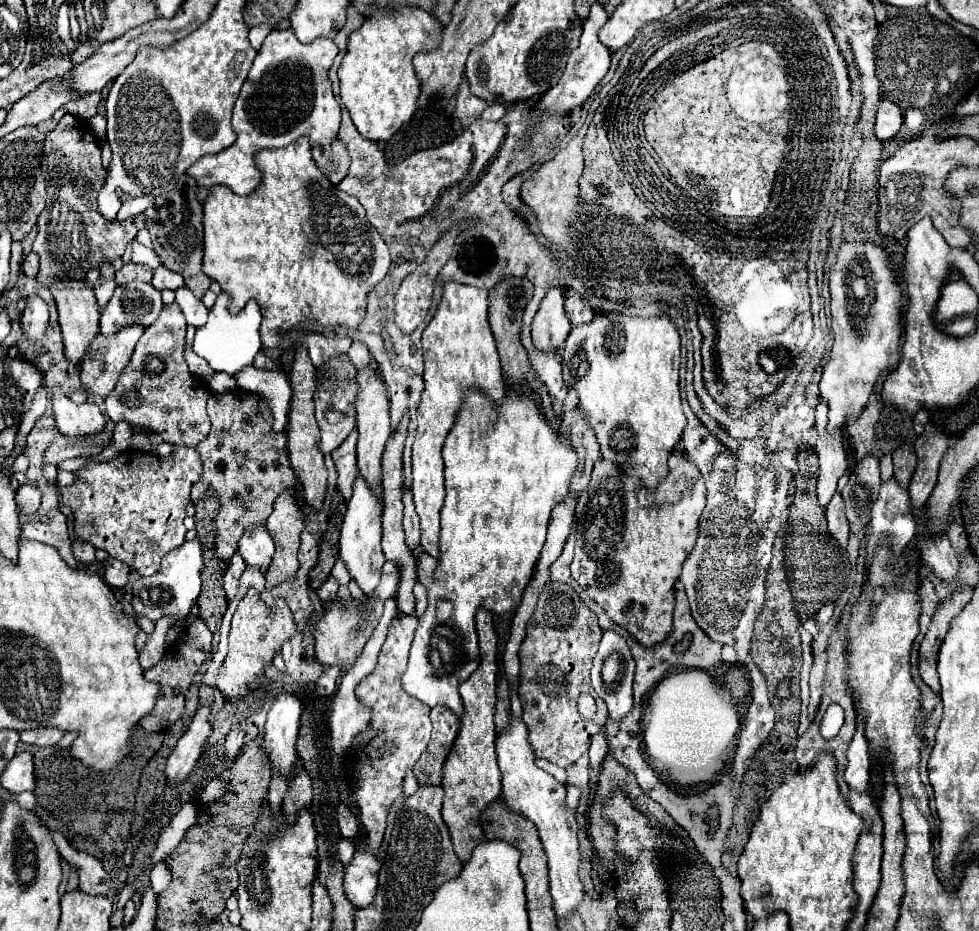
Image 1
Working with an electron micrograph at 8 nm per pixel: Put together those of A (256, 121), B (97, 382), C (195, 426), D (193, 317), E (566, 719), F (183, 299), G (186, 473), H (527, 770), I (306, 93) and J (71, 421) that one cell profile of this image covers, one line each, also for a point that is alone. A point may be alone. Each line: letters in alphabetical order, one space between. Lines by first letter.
A I
B
C
D F
E
G
H
J

